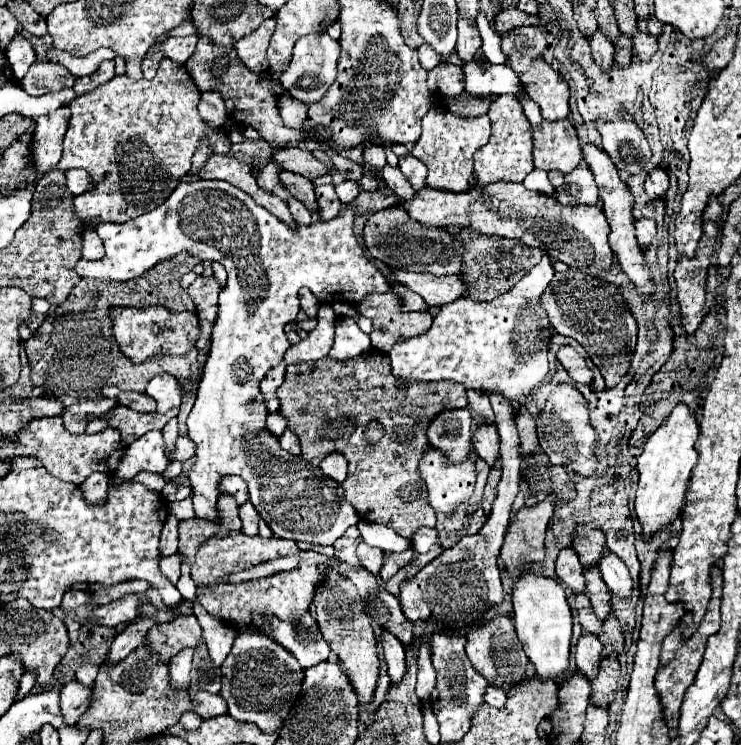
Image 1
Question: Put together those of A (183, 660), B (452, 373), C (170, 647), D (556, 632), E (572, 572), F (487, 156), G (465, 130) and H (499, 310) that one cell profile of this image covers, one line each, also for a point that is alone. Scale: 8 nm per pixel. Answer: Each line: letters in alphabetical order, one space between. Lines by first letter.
A
B H
C
D
E
F
G

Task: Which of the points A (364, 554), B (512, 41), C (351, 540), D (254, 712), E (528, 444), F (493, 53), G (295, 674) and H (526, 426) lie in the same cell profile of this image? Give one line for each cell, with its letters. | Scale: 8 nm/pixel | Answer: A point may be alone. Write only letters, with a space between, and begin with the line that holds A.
A
B
C
D G
E H
F

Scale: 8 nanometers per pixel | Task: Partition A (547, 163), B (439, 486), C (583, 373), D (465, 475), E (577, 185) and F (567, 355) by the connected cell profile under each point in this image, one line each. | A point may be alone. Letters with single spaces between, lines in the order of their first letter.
A
B D
C F
E

